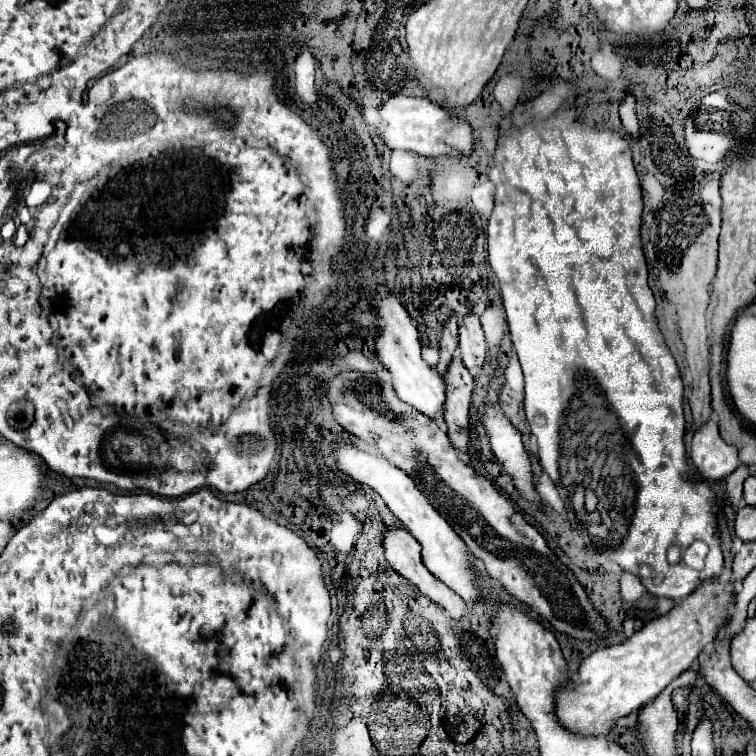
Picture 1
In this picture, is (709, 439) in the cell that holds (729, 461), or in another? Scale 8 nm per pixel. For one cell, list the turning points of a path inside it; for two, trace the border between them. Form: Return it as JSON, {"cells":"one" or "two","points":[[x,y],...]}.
{"cells":"one","points":[[729,459]]}

